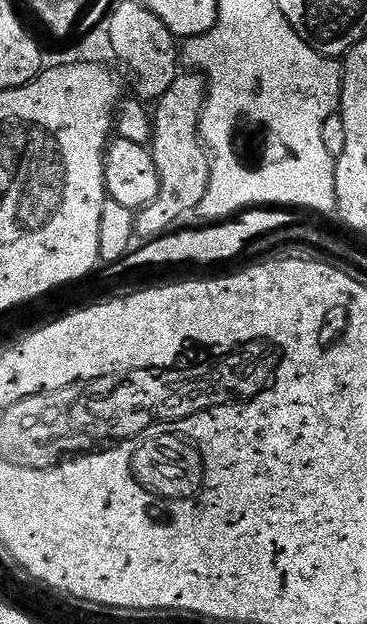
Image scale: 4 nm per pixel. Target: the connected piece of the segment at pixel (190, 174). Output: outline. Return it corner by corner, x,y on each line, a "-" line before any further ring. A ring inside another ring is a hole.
179,73
176,81
168,85
168,93
156,100
158,108
152,111
152,138
148,146
160,173
160,193
152,205
137,212
134,233
139,240
161,239
178,225
173,223
180,222
189,211
190,214
197,212
200,201
204,201
204,193
208,193
210,156
198,133
208,84
201,74
189,74

